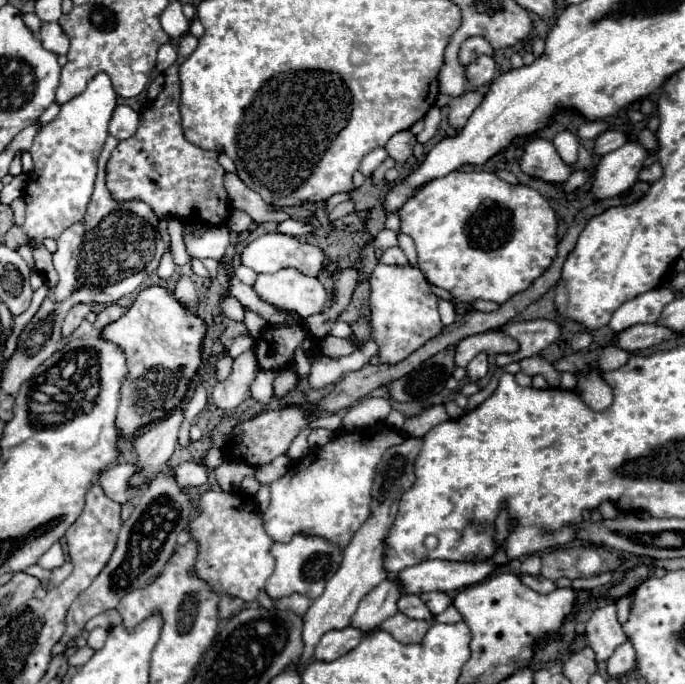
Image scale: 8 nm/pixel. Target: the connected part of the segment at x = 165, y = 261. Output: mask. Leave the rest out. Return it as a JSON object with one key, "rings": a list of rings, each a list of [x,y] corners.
{"rings":[[[167,249],[167,251],[165,251],[165,257],[161,259],[159,269],[155,271],[155,275],[157,275],[159,279],[169,279],[169,277],[173,275],[173,271],[175,271],[175,263],[173,263],[173,259],[171,259],[171,251]]]}

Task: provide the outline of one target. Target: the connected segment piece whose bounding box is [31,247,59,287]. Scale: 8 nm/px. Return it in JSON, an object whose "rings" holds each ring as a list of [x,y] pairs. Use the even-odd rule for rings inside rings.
{"rings":[[[31,247],[31,249],[33,249],[33,257],[35,257],[37,271],[45,277],[47,287],[55,287],[57,281],[59,281],[59,277],[57,277],[57,271],[53,269],[51,253],[49,253],[45,247]]]}

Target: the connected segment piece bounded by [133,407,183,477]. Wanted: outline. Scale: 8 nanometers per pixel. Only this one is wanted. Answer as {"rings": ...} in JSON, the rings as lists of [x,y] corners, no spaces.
{"rings":[[[173,409],[165,419],[155,421],[153,425],[145,425],[139,435],[133,437],[133,449],[139,455],[137,467],[145,471],[145,475],[157,475],[161,467],[171,457],[177,445],[177,433],[183,423],[183,409]]]}

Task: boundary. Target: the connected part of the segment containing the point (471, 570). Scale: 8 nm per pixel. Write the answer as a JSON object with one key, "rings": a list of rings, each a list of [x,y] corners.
{"rings":[[[423,561],[395,573],[401,595],[429,593],[429,591],[459,591],[485,579],[495,567],[487,561],[461,563],[461,561]]]}

